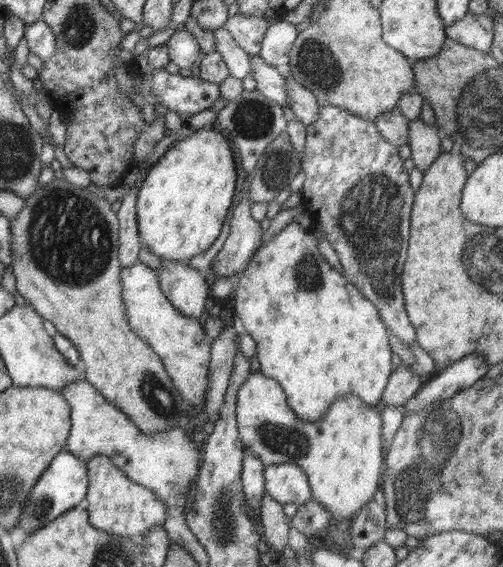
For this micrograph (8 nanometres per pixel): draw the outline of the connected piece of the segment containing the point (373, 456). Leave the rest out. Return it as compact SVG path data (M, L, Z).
M250 372L238 389L235 407L238 436L243 447L261 460L264 467L276 463L298 465L308 477L312 499L321 503L332 516L353 517L375 495L384 469L382 419L376 407L365 404L359 397L345 395L337 399L319 421L304 422L288 407L286 393L278 381L262 372Z

